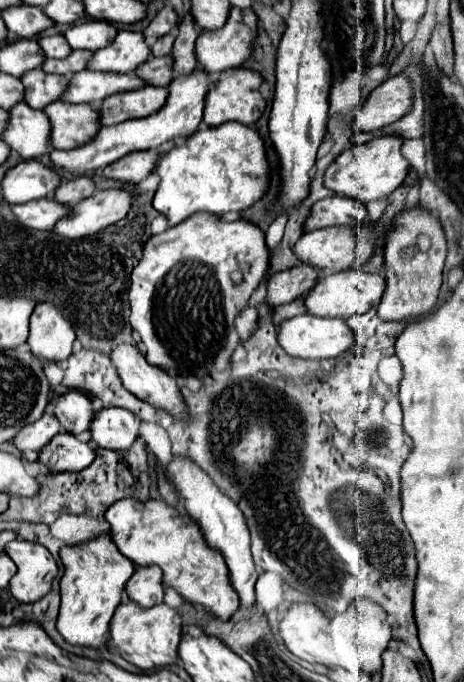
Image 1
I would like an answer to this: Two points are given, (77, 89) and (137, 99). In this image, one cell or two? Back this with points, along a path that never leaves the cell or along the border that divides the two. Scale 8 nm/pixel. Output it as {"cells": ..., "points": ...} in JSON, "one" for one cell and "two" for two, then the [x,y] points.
{"cells":"two","points":[[98,107],[102,105],[108,96],[113,96],[120,92],[139,90],[147,85]]}

